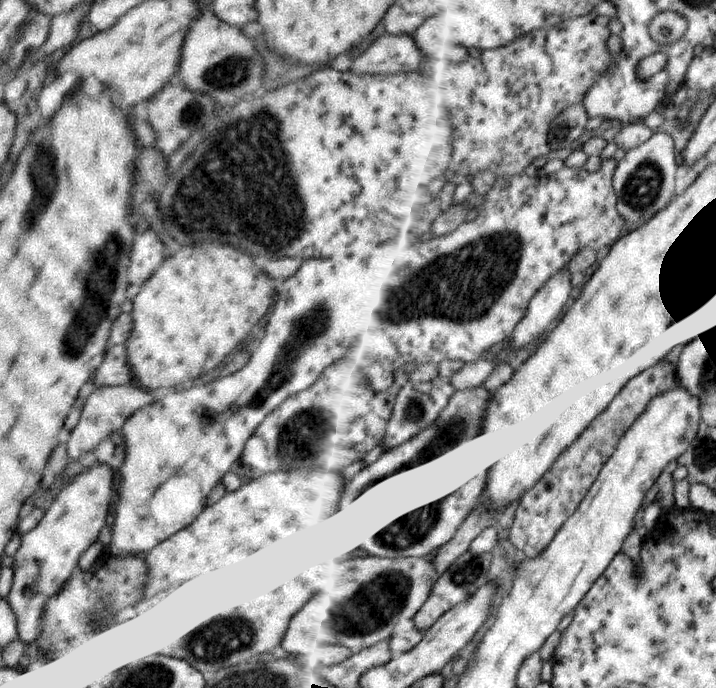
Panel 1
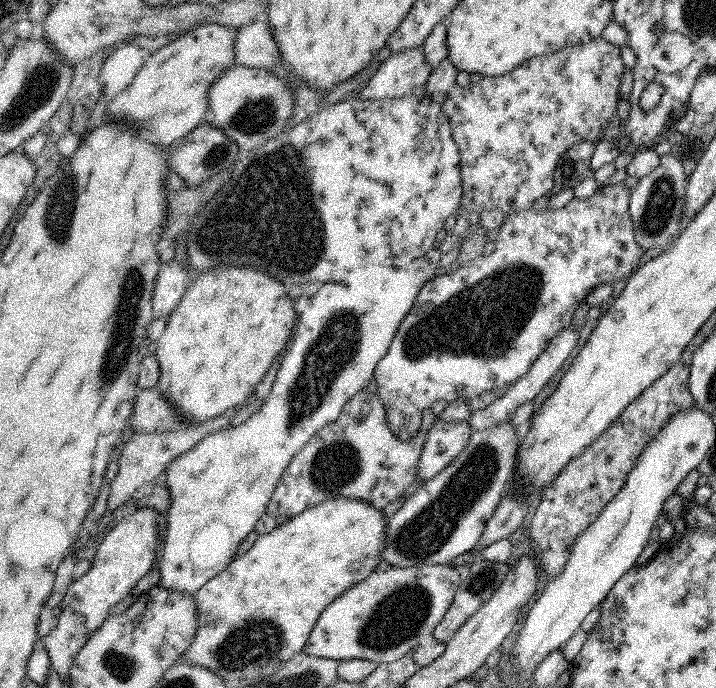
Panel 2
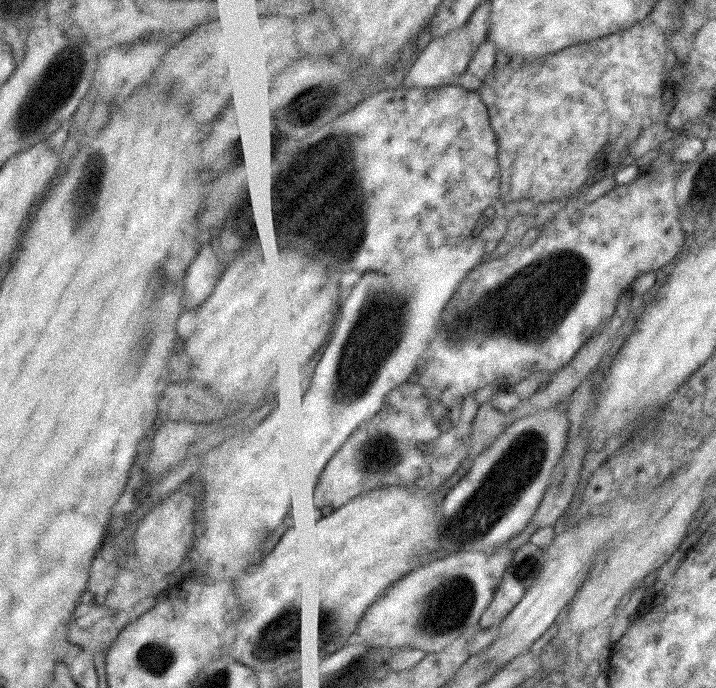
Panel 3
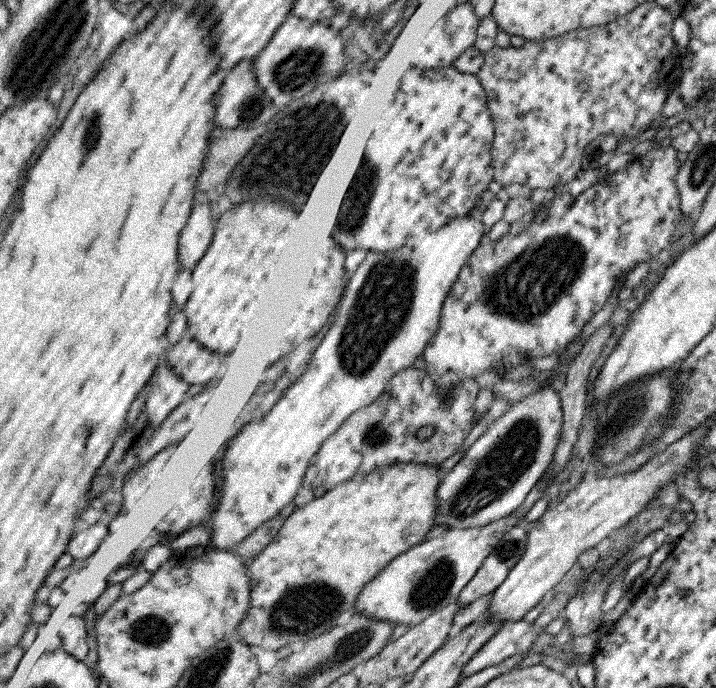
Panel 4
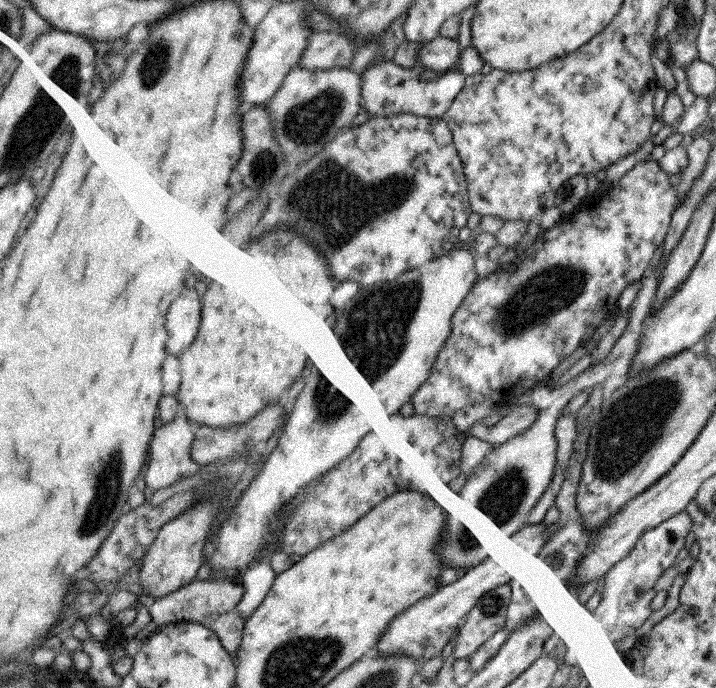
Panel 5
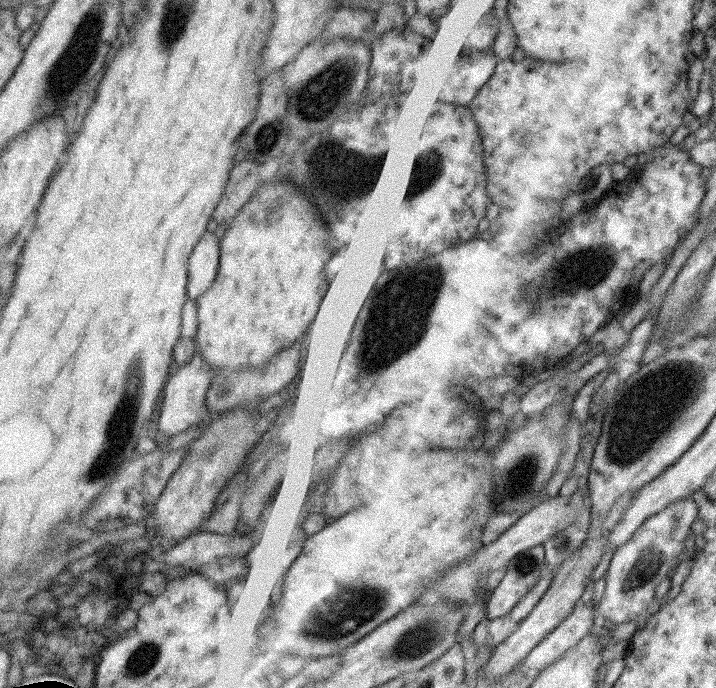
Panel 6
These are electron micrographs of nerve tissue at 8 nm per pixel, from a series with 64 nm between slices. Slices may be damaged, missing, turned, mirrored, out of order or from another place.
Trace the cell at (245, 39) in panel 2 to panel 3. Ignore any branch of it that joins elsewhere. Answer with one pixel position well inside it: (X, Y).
(316, 35)

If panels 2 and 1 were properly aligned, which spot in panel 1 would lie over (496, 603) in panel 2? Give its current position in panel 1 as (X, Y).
(478, 592)

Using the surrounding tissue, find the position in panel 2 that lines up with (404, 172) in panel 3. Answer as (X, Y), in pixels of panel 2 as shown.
(365, 182)

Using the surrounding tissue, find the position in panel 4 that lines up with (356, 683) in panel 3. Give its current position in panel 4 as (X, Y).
(341, 664)

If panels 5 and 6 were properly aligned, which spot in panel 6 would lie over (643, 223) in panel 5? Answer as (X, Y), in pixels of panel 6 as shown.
(668, 213)

